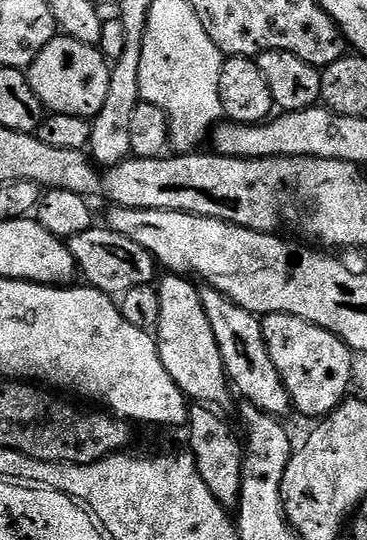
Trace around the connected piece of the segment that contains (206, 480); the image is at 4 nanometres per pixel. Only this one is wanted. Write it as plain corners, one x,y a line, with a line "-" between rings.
193,405
189,409
189,431
188,454
191,456
197,475
203,477
203,485
211,489
211,497
219,501
227,509
238,506
240,501
240,490
243,486
243,469
246,461
246,448
242,440
237,440
235,432
229,428
229,423
220,415
220,410
209,405

